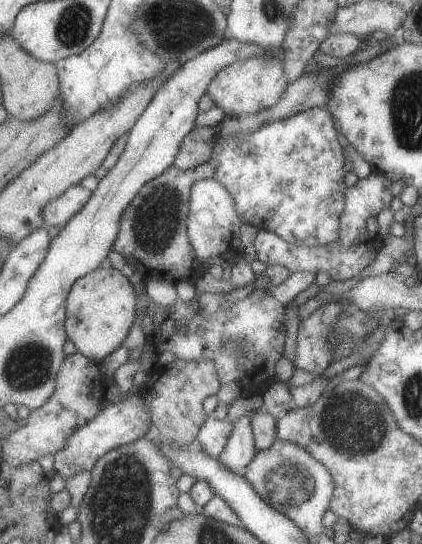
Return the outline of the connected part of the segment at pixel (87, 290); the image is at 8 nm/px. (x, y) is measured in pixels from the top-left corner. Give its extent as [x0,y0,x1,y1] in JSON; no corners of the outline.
[67,269,138,362]

